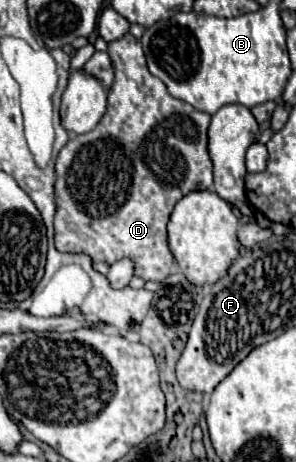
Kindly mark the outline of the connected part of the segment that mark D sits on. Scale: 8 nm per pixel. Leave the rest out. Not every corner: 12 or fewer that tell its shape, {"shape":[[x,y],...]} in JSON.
{"shape":[[131,33],[93,131],[55,161],[55,247],[173,267],[175,203],[213,187],[211,115]]}

